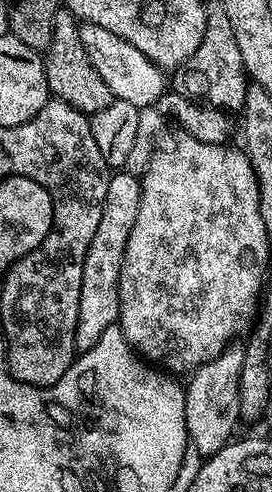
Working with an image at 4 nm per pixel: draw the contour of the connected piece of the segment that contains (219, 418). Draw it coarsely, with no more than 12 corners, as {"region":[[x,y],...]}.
{"region":[[242,345],[189,374],[184,419],[199,458],[240,424]]}

